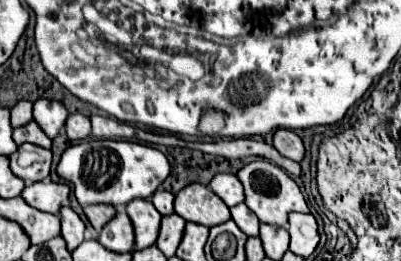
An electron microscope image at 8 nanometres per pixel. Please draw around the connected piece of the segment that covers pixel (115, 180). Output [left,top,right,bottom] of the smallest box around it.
[57,139,171,207]

